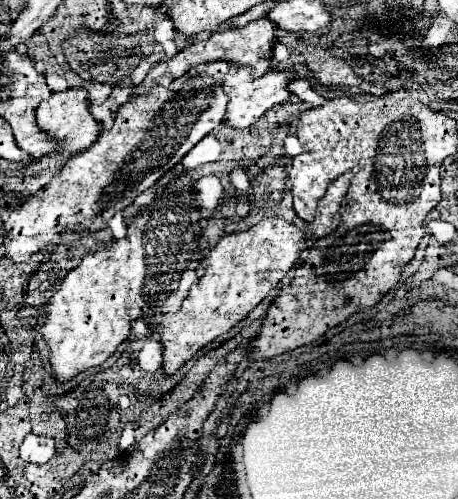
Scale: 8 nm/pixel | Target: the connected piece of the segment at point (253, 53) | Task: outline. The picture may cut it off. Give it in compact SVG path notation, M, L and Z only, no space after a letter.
M261 17L257 21L249 21L245 27L227 27L223 31L215 31L211 33L207 39L197 39L193 41L189 47L185 47L183 51L179 51L175 57L157 63L151 71L149 71L149 89L155 83L161 85L169 85L173 79L181 77L185 71L189 71L193 65L201 65L201 63L211 63L215 59L225 59L239 65L251 65L253 67L253 75L261 77L263 73L269 71L271 67L271 51L275 47L275 33L279 31L279 27L275 27L275 23L271 23L267 17Z

